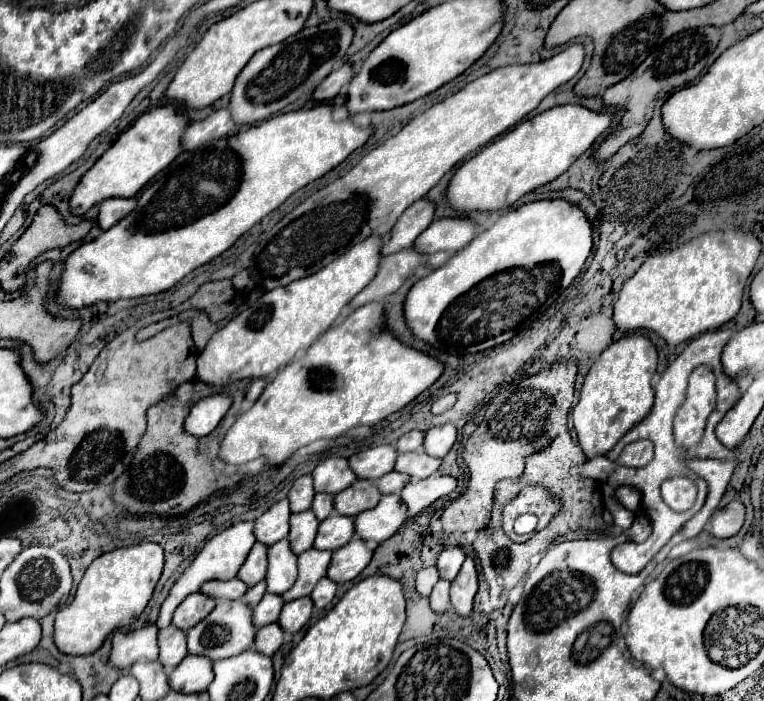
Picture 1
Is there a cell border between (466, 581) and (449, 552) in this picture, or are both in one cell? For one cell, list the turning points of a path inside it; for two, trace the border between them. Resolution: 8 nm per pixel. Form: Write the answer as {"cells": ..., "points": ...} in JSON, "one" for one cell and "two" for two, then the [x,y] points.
{"cells":"two","points":[[451,582],[458,576],[458,573],[460,572],[460,569],[462,568],[462,565],[464,564],[464,561],[466,560],[466,557],[468,555]]}

